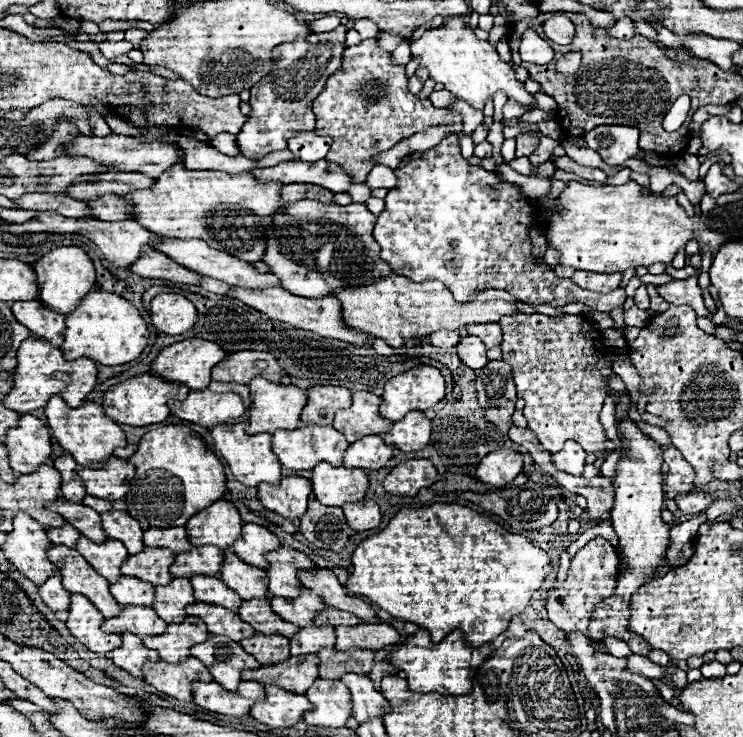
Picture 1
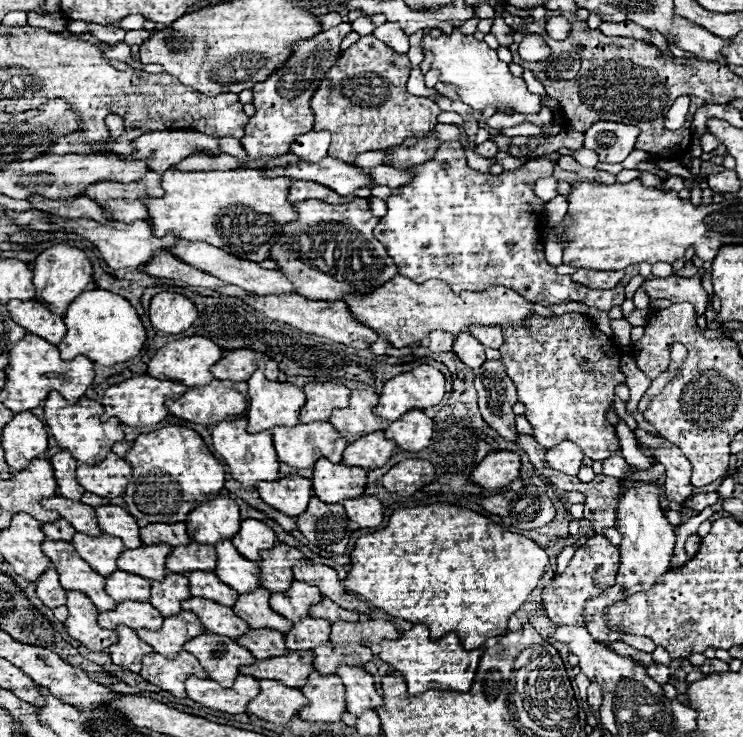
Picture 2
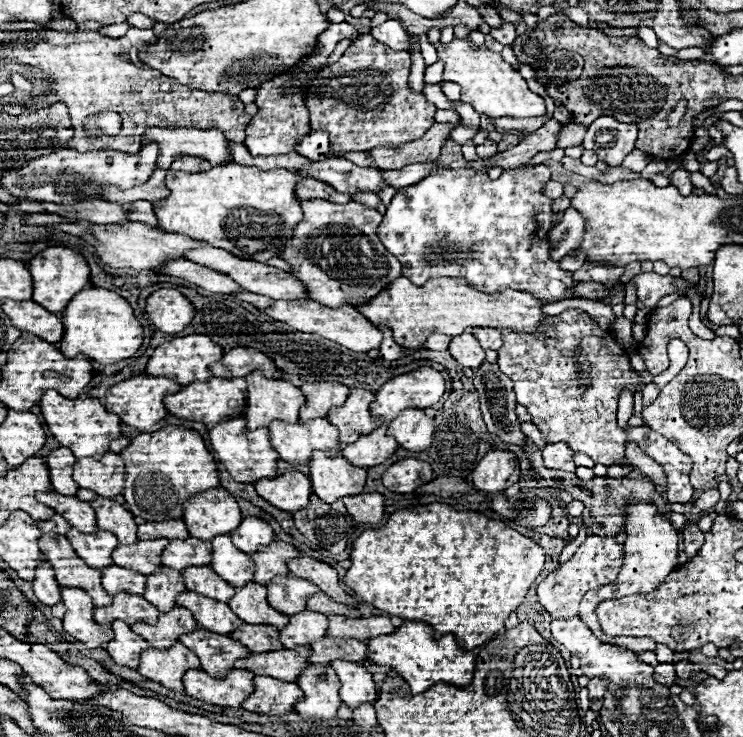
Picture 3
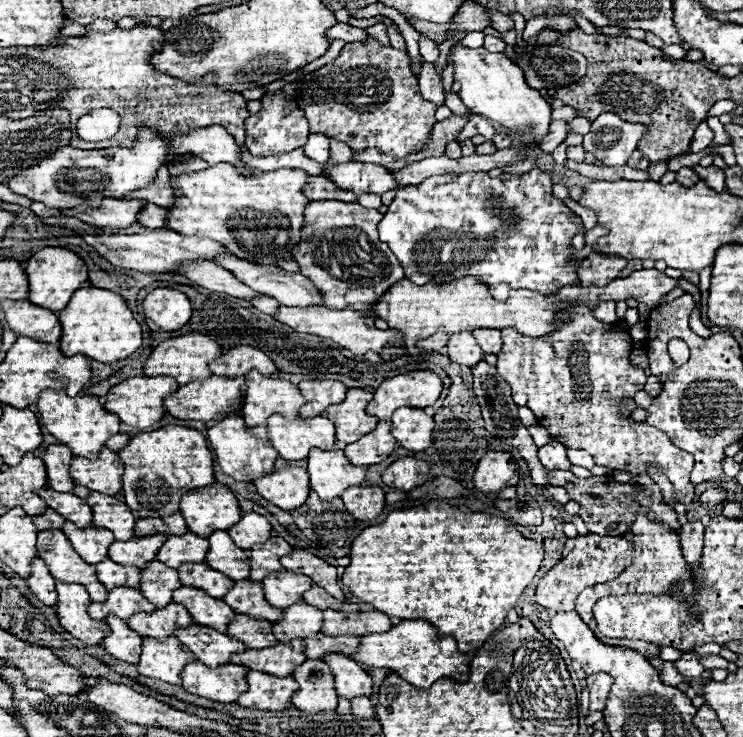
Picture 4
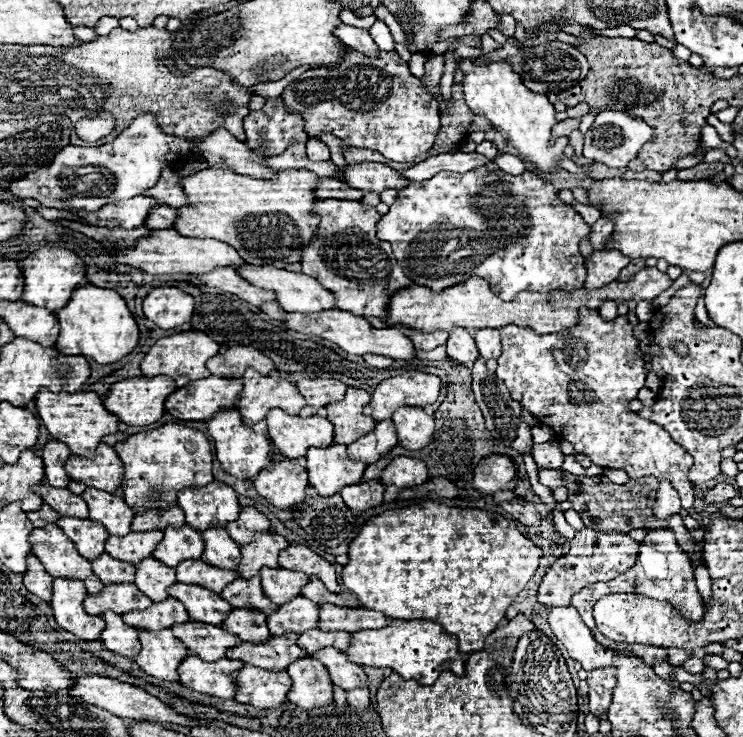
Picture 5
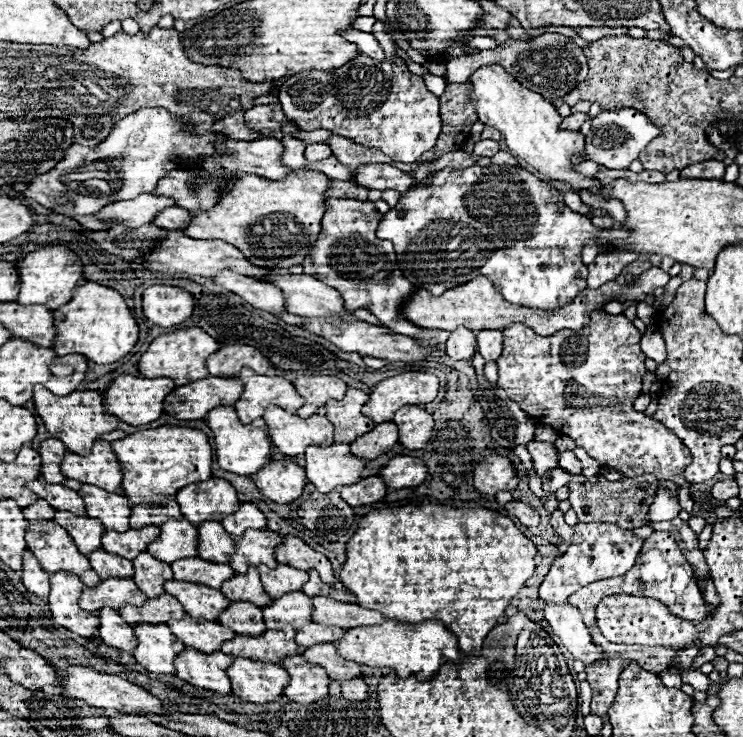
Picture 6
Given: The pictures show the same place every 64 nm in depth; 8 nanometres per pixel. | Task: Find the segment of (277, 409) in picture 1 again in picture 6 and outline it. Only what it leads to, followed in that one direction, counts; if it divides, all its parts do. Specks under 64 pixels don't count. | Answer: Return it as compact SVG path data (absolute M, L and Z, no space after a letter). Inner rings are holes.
M244 368L240 372L240 380L244 382L244 392L234 408L244 424L262 418L270 404L280 406L292 414L304 406L304 398L296 394L294 384L282 376L260 376L254 370Z

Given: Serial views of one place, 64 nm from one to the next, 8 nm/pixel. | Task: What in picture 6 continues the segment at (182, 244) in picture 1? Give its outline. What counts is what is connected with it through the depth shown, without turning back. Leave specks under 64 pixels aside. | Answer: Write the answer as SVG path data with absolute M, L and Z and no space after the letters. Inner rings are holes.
M276 268L268 270L268 278L262 282L274 284L282 290L284 304L290 314L306 318L346 314L340 294L312 276L290 274L288 270Z

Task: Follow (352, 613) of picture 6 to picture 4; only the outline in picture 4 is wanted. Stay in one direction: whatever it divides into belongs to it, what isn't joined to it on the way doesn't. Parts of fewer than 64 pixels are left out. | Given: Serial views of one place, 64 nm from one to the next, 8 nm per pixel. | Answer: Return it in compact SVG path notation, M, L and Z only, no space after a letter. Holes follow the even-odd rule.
M324 610L322 632L328 636L364 636L372 632L386 632L390 628L390 618L380 612L344 614L336 610Z

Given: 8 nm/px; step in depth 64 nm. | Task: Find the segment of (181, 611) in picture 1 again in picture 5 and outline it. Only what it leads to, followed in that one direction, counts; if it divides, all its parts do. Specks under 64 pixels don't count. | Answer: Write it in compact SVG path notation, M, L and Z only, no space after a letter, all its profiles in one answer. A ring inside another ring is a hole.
M146 558L136 564L134 584L152 602L164 602L164 598L168 598L168 586L176 584L176 572L154 558Z

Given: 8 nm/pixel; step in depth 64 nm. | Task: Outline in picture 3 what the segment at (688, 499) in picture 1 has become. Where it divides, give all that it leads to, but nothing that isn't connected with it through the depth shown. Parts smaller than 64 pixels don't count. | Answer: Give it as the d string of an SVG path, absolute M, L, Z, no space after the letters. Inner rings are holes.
M706 490L706 492L702 492L696 500L692 500L692 504L698 506L700 510L706 510L706 508L716 506L718 498L720 498L720 492L718 492L718 490Z

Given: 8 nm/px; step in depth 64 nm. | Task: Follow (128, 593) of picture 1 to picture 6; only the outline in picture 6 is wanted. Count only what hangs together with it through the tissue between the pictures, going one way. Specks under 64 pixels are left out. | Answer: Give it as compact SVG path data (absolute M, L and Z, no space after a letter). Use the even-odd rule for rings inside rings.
M104 550L92 552L88 556L88 560L100 578L132 578L132 574L134 574L130 560L108 554Z

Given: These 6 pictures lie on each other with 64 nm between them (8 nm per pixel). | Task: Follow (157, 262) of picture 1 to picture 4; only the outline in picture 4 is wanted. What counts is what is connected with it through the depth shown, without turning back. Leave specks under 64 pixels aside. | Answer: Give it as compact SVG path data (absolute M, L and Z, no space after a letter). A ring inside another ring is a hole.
M198 262L196 266L176 266L174 274L186 276L190 278L194 284L204 286L208 290L216 290L216 292L226 292L230 296L236 298L254 298L258 296L252 288L244 286L240 280L236 280L232 274L228 274L228 270L212 264L212 262Z

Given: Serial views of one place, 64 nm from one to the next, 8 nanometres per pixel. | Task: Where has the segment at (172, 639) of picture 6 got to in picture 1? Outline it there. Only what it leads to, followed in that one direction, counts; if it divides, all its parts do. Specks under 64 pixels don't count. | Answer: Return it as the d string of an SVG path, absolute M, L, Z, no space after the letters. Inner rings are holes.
M188 658L176 666L168 662L148 662L144 666L144 680L166 696L190 702L192 682L212 682L214 678L200 660Z

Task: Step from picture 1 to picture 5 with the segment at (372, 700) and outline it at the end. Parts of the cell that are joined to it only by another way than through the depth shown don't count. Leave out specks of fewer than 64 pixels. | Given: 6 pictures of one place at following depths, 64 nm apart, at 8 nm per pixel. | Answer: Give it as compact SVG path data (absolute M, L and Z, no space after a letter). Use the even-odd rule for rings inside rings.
M324 648L324 650L318 650L316 654L312 654L312 658L318 658L330 670L330 678L332 678L334 686L338 686L346 692L368 686L368 676L364 674L362 666L348 662L348 656L344 652L334 650L334 648Z

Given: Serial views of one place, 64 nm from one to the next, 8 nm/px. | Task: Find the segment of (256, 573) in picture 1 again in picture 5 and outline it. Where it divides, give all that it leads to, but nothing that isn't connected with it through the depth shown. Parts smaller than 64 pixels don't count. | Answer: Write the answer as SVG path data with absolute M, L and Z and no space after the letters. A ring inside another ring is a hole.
M210 528L202 534L206 548L202 560L210 566L218 566L224 570L236 572L236 566L240 564L240 546L228 538L228 532L224 528Z

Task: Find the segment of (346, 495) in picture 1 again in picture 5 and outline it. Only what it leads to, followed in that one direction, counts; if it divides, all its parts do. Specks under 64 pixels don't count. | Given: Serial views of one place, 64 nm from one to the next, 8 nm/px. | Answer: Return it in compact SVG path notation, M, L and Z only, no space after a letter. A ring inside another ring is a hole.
M334 444L330 448L310 448L306 460L310 486L320 496L332 496L348 484L358 484L366 468L366 464L352 462L346 456L344 444Z

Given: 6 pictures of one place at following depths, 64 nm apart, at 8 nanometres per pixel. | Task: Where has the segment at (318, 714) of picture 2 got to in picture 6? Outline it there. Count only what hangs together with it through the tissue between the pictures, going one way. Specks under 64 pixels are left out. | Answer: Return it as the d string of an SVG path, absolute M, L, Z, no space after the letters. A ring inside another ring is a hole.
M288 656L282 666L290 674L290 684L284 694L298 704L312 704L324 700L328 696L330 678L324 674L322 666L312 666L312 662L304 662L304 656Z

